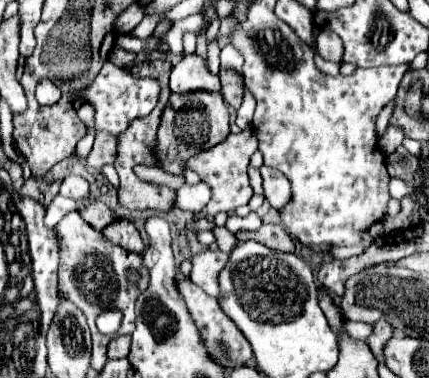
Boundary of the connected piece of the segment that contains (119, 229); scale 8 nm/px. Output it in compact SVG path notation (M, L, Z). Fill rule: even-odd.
M122 219L118 223L112 223L108 225L102 235L106 235L106 239L110 239L114 245L120 245L124 247L126 251L134 251L134 253L142 253L146 249L138 229L134 227L134 223Z

